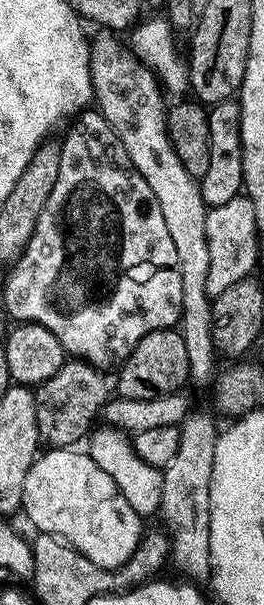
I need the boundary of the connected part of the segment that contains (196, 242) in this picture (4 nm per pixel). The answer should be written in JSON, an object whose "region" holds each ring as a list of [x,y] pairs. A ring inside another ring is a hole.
{"region":[[[105,32],[102,35],[102,38],[92,39],[89,52],[95,106],[127,148],[131,164],[145,177],[147,184],[151,184],[151,192],[155,192],[155,200],[159,200],[163,220],[167,220],[171,240],[175,240],[177,266],[183,276],[179,329],[187,344],[192,385],[205,386],[209,381],[214,381],[219,361],[217,345],[213,342],[213,303],[208,292],[211,252],[207,238],[207,207],[198,179],[190,176],[187,168],[183,168],[169,139],[167,103],[162,83],[144,62],[137,61],[132,49],[125,47],[124,50],[113,39],[116,37],[112,33]]]}

